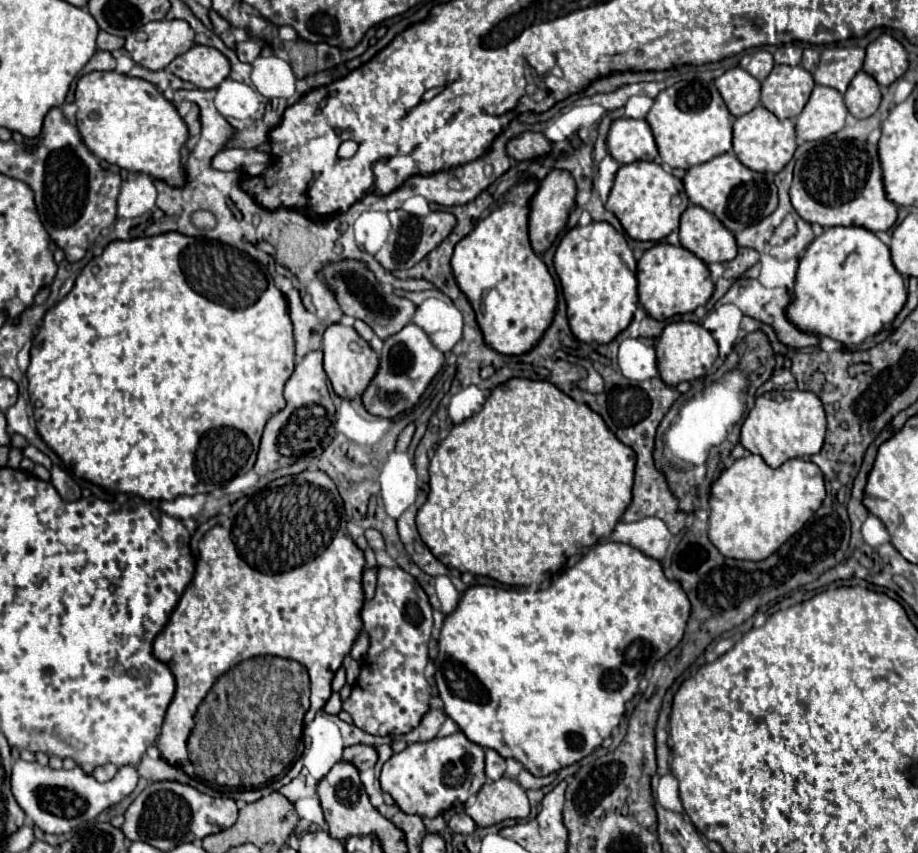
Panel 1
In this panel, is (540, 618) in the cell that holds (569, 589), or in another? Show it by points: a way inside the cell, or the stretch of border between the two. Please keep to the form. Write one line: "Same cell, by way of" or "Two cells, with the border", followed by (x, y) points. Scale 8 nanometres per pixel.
Same cell, by way of (557, 599), (547, 608)

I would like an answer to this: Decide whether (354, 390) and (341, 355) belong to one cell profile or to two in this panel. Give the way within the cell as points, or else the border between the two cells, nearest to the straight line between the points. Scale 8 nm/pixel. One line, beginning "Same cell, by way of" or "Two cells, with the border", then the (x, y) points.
Same cell, by way of (349, 386)

